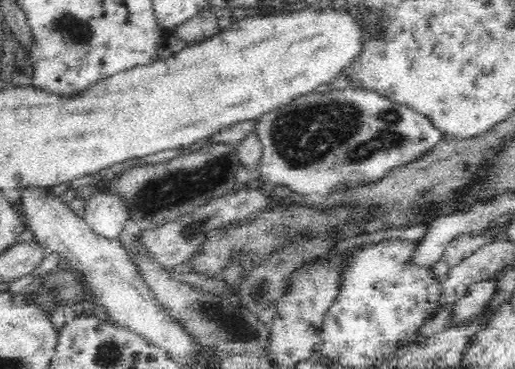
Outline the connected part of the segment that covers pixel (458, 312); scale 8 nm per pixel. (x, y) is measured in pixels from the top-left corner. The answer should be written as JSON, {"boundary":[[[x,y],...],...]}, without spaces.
{"boundary":[[[495,278],[471,284],[466,296],[458,300],[453,306],[449,324],[451,326],[469,324],[475,316],[480,316],[488,308],[495,292]]]}

